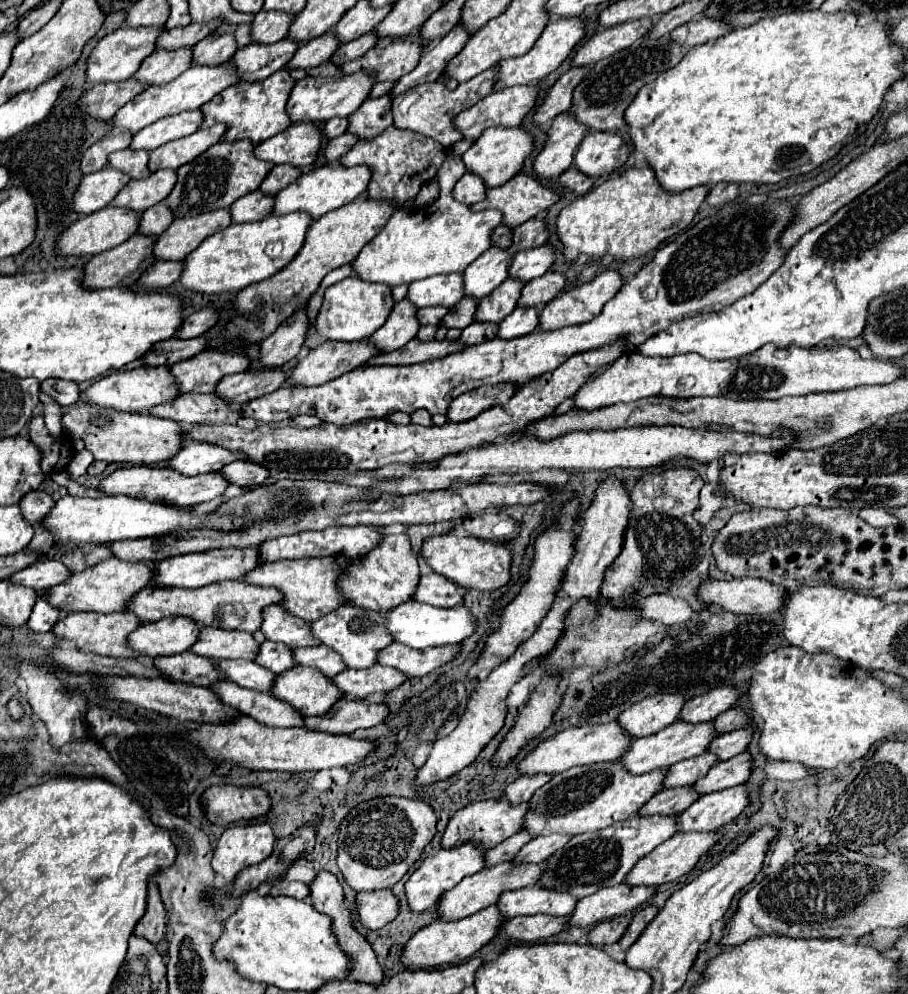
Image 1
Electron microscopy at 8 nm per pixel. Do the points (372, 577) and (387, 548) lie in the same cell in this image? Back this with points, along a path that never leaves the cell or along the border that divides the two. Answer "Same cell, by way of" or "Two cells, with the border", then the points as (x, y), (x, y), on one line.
Same cell, by way of (391, 578)

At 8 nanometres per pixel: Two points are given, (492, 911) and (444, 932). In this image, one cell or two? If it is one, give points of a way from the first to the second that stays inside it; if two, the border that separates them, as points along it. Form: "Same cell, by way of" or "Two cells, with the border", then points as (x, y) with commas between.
Same cell, by way of (476, 939)

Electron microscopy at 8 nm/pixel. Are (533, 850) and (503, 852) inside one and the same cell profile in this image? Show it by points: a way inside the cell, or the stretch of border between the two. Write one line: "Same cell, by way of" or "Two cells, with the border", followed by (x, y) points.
Two cells, with the border (511, 862), (511, 860), (520, 852), (520, 849), (524, 845), (526, 845), (528, 841), (531, 841), (533, 837)

